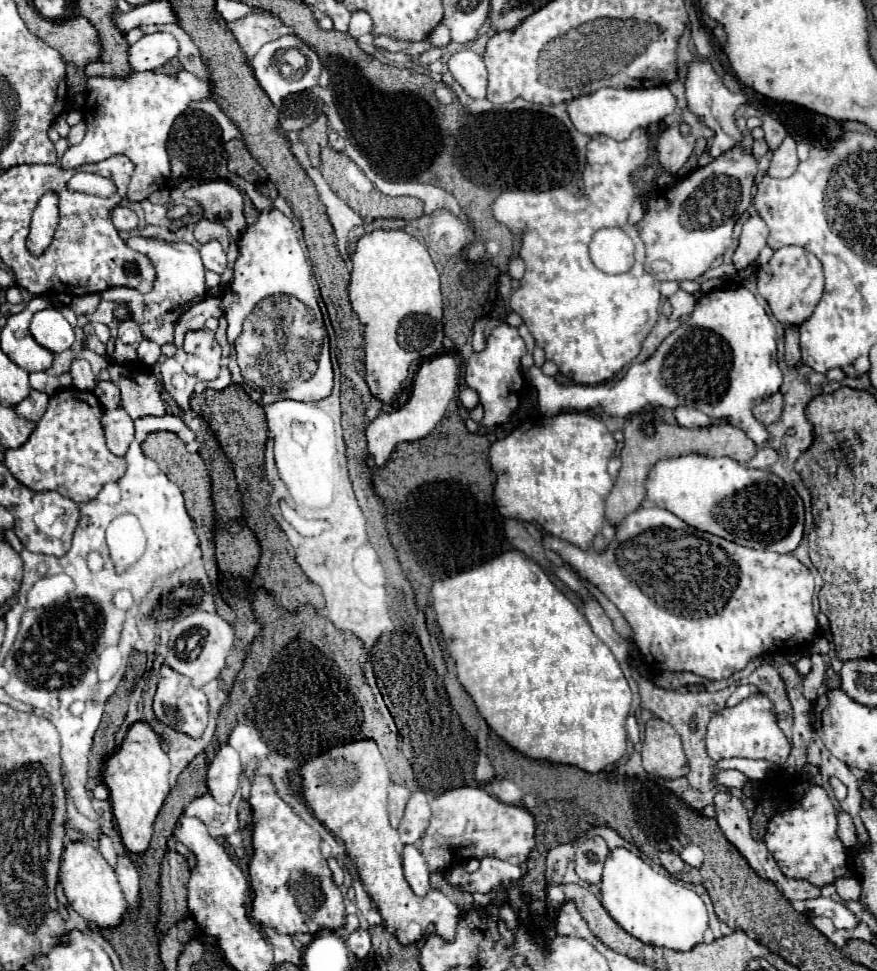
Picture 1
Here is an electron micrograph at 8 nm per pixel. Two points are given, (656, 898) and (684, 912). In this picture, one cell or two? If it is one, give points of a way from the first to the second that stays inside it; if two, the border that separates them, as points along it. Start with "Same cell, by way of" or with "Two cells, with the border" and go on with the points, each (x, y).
Same cell, by way of (670, 909)

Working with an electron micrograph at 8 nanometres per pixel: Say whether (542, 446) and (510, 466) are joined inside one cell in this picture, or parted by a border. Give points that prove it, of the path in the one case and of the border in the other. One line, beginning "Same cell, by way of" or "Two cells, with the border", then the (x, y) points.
Same cell, by way of (526, 455)

